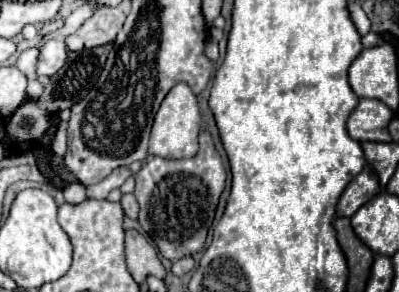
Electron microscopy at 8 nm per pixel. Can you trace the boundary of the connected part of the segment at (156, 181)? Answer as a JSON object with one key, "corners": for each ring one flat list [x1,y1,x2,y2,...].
{"corners":[[209,131,199,133,199,153,191,159,163,159,157,155,149,155,143,167,135,173,135,197,139,201,139,223,149,233,149,237,159,247,159,253,171,261,177,261,187,255,195,255,203,249,207,239,207,229,213,223,215,209,219,197,225,189,225,169,221,163,221,155,217,153]]}

